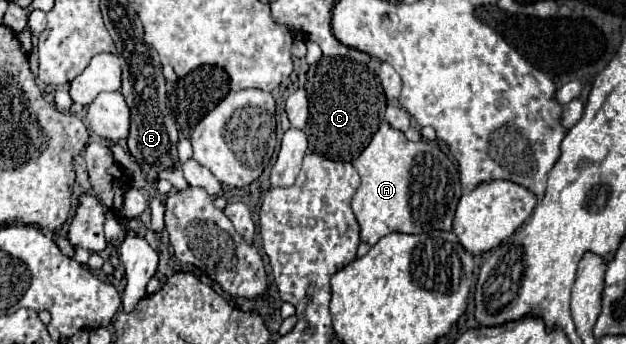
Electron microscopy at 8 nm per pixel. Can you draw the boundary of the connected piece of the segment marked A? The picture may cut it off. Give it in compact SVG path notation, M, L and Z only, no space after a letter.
M382 123L376 135L372 137L370 145L360 153L354 161L356 171L360 173L360 187L352 197L352 211L360 225L360 241L368 243L370 247L378 243L386 233L426 233L426 231L450 231L456 205L462 195L460 187L460 173L458 167L440 151L436 143L418 141L412 143L404 137L402 131L392 129L388 123Z

